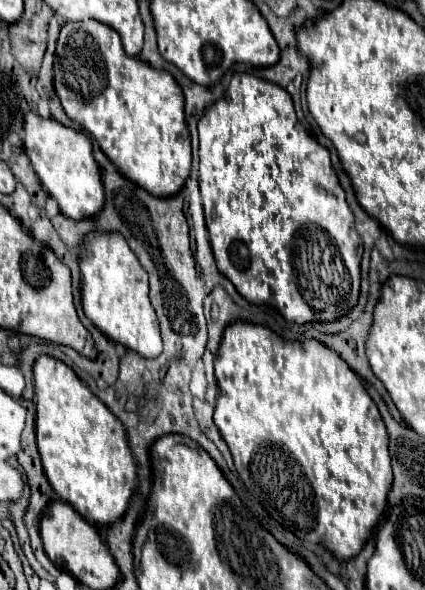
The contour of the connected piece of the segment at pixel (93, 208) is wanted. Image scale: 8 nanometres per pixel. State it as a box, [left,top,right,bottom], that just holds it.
[25,112,103,220]

